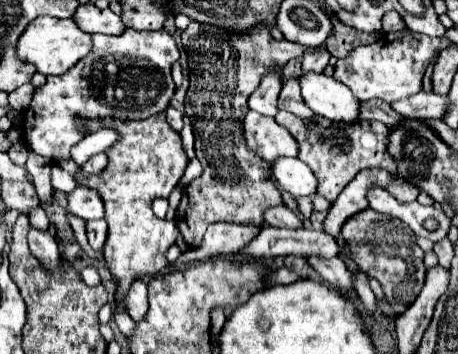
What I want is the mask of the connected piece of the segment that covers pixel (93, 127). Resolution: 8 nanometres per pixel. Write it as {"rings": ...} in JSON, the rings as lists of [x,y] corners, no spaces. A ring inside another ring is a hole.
{"rings":[[[158,112],[146,120],[76,120],[76,126],[84,134],[92,134],[100,128],[114,128],[120,134],[118,142],[106,150],[110,164],[102,174],[74,174],[74,178],[78,186],[100,192],[100,198],[104,200],[108,240],[102,252],[108,270],[118,280],[120,298],[124,298],[126,290],[130,288],[128,284],[132,284],[136,278],[154,276],[168,266],[166,250],[174,244],[180,232],[176,224],[158,220],[154,216],[152,202],[156,198],[170,196],[188,166],[188,156],[182,148],[180,134],[166,122],[166,112]]]}

